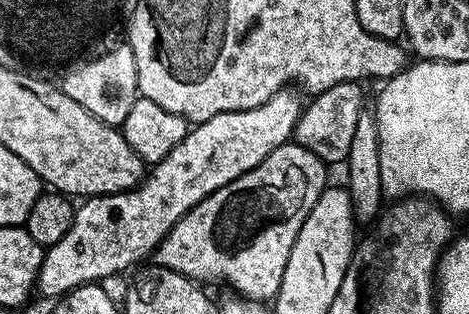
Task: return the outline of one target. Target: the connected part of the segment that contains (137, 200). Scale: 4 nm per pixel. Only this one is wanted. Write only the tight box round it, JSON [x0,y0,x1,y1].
[36,87,302,298]

